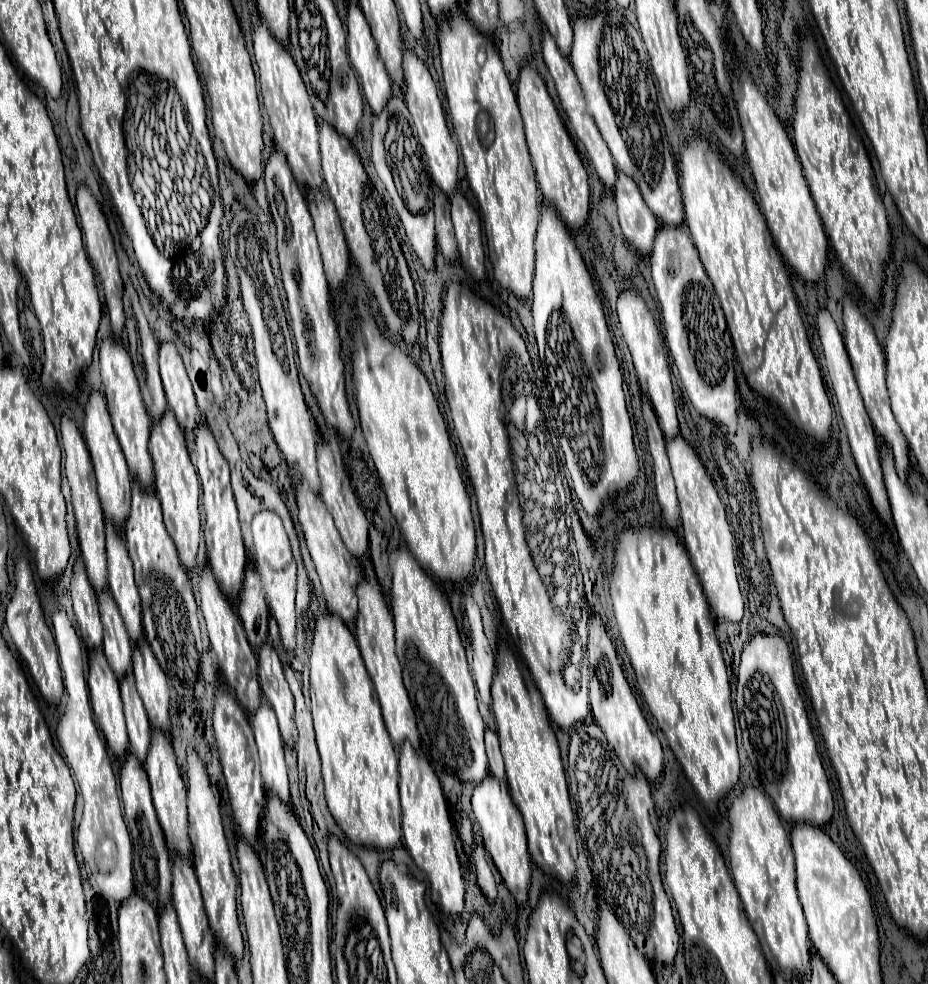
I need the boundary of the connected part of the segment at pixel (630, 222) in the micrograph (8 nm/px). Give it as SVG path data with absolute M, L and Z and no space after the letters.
M618 172L618 182L614 186L614 200L618 206L618 218L624 238L642 256L648 256L658 230L658 220L650 214L646 202L642 202L638 186L634 186L634 182L626 178L626 174L622 172Z

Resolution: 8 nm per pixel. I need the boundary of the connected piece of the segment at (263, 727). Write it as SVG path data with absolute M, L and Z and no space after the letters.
M266 700L260 704L256 714L250 718L258 754L260 754L260 768L262 768L262 782L264 790L282 798L282 802L290 804L288 792L288 776L286 776L286 762L284 762L284 744L278 730L278 720L274 718L274 710L266 706Z

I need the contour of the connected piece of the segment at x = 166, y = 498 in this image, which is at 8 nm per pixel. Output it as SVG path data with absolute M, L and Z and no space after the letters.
M166 410L166 414L154 422L152 426L152 434L150 434L150 454L154 460L154 472L156 472L156 494L162 506L162 514L164 514L164 526L170 534L170 538L176 544L178 550L178 558L180 564L186 570L192 570L196 566L196 550L198 550L198 540L200 540L200 500L198 500L198 492L200 492L200 484L198 484L198 476L196 470L190 462L188 450L186 450L186 442L184 442L184 434L178 426L178 422L174 422L174 414L170 414Z

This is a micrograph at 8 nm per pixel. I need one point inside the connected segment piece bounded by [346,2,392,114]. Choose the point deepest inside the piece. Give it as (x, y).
(363, 54)

